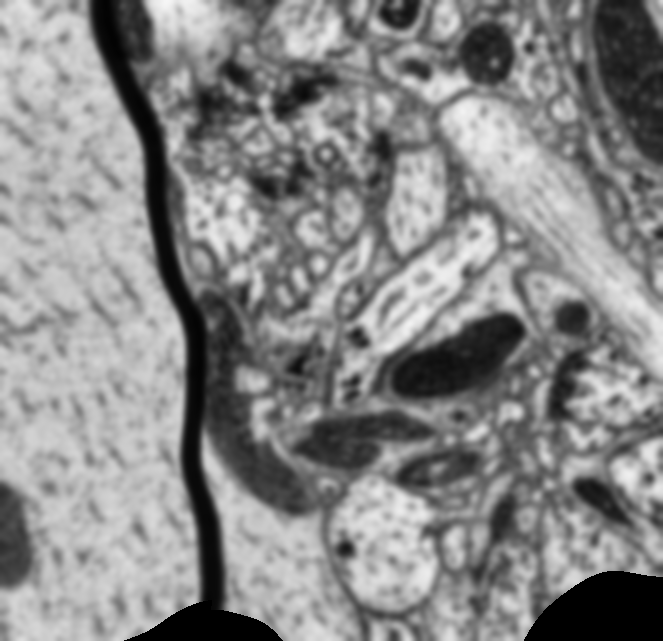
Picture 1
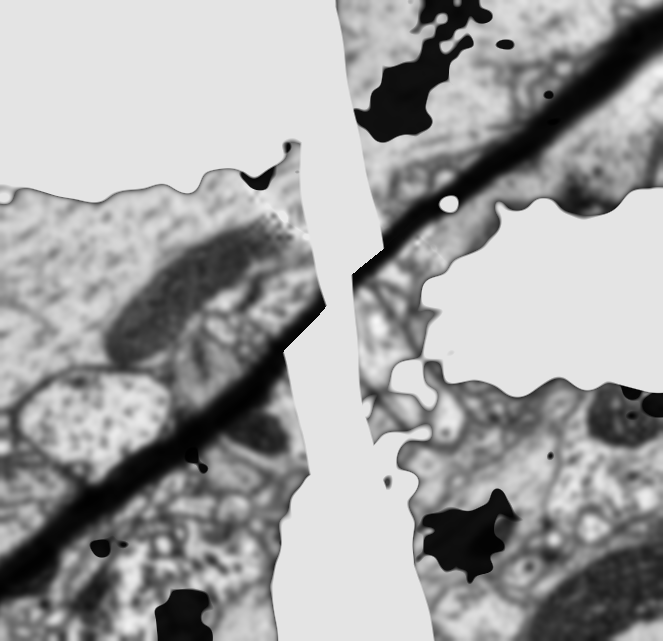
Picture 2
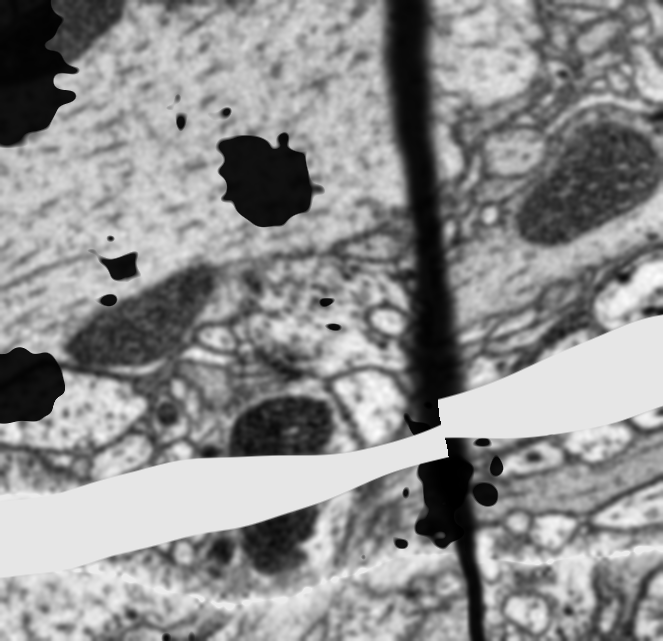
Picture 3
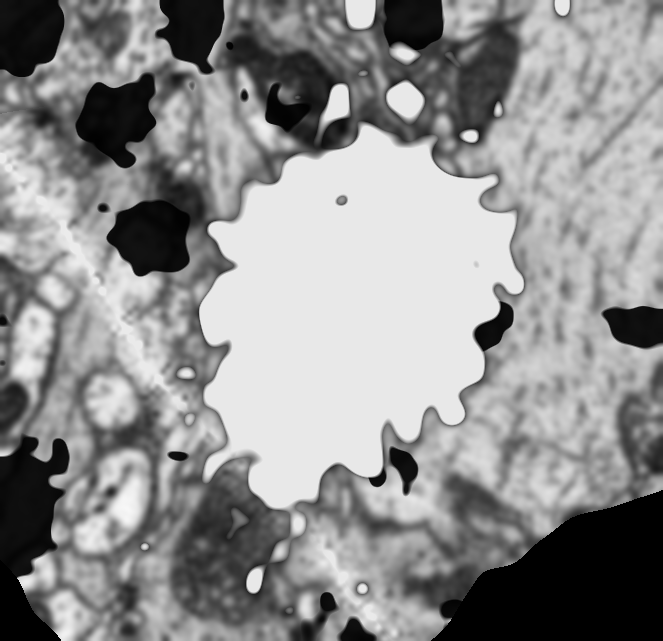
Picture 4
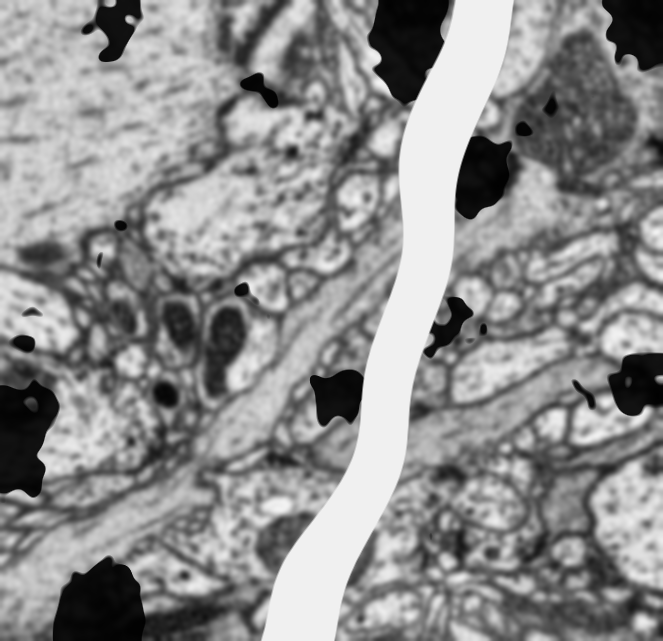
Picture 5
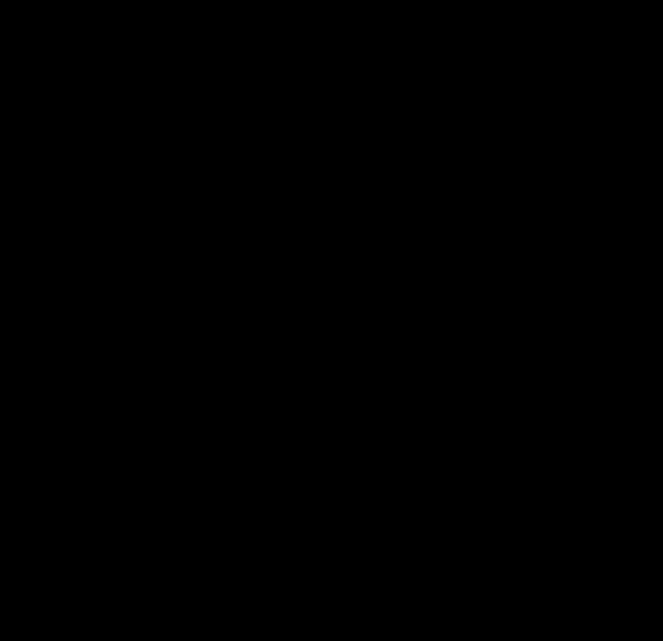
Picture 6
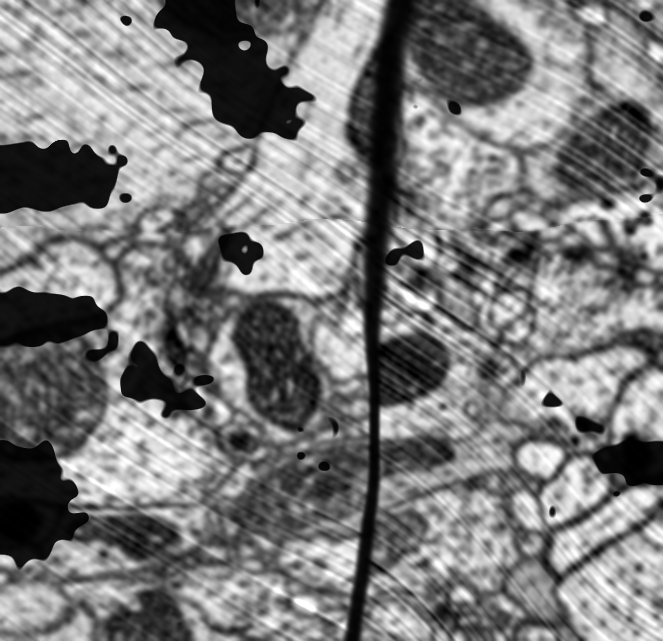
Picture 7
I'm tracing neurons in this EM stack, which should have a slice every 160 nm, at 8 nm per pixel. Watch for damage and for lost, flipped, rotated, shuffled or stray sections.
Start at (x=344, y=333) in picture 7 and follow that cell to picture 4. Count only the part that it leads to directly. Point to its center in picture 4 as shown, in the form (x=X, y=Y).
(x=284, y=94)

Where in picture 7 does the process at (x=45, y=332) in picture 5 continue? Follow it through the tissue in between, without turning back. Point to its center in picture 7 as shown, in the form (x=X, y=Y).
(x=66, y=282)

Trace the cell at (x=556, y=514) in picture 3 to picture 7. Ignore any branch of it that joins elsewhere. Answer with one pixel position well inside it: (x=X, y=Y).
(x=541, y=460)

